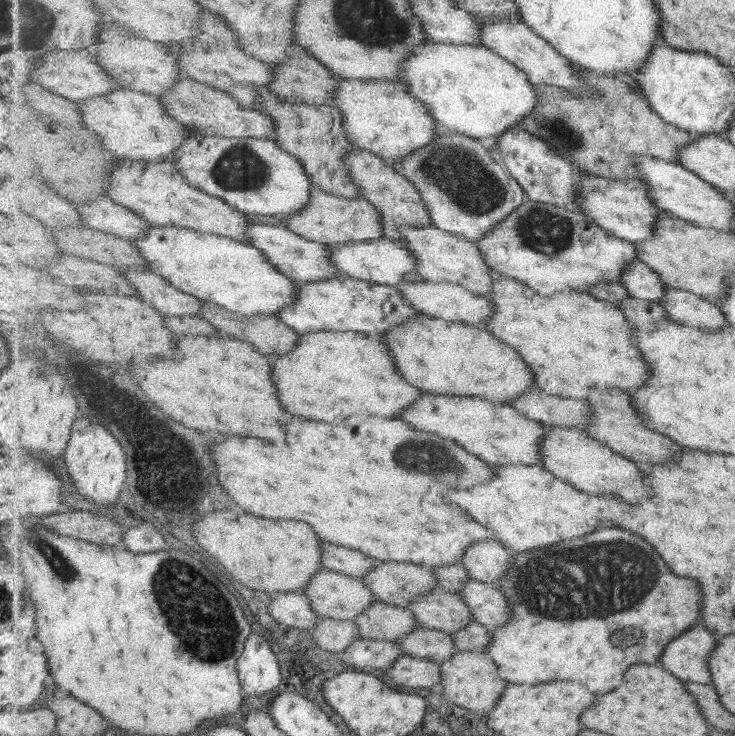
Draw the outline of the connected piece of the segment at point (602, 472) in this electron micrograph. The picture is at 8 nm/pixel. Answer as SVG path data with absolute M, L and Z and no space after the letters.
M544 427L548 431L540 444L541 464L560 479L591 495L618 495L631 504L647 502L653 496L651 486L645 484L643 470L635 461L617 454L610 446L581 428Z

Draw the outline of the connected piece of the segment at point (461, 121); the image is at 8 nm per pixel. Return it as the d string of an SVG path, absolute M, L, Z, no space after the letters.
M429 39L425 44L420 44L420 46L408 56L408 59L404 62L404 70L402 71L404 72L404 78L401 78L401 80L406 82L410 93L413 93L418 99L421 99L426 104L429 112L438 120L438 124L442 129L451 130L452 132L467 135L475 139L487 138L487 136L497 137L501 134L505 134L508 130L518 126L524 118L533 114L540 105L539 96L536 93L534 84L530 81L530 76L525 73L524 70L521 70L514 62L503 58L499 53L496 53L483 45L451 44Z

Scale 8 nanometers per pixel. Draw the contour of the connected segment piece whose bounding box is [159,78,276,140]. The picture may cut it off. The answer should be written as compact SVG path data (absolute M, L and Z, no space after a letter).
M183 78L159 98L168 113L189 128L189 138L193 136L219 136L219 138L255 137L276 138L276 122L272 116L259 110L245 109L231 94L202 84L190 78Z

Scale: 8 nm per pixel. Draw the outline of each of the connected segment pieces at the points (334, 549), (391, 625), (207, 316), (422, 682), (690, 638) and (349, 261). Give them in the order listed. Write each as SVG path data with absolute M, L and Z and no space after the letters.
M322 541L323 567L348 574L352 577L363 577L369 574L378 564L378 561L357 549L342 547Z
M374 602L363 614L360 614L355 622L362 630L363 639L382 639L397 642L398 638L403 638L411 634L419 626L415 613L406 607L397 607L396 605L382 604Z
M205 302L204 306L201 306L200 317L214 326L220 334L240 341L249 342L253 344L253 348L255 348L257 352L261 352L261 354L266 354L270 357L278 357L292 351L299 337L278 315L267 316L265 314L255 314L244 317L218 304L215 305L214 303L209 304Z
M403 654L386 673L402 689L431 688L442 684L441 661L430 661L422 655Z
M695 625L670 642L659 661L665 664L665 669L686 682L711 685L713 674L711 666L707 666L707 658L711 658L715 646L717 646L717 636Z
M385 237L364 241L349 241L331 246L332 261L342 276L371 281L397 287L403 283L403 276L418 270L418 258L401 240L394 241Z

